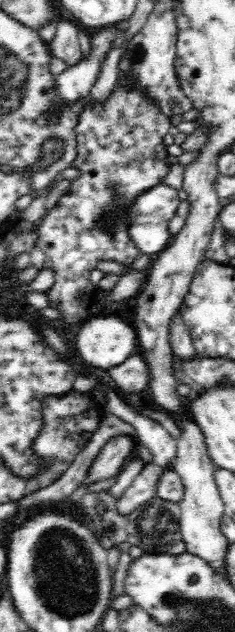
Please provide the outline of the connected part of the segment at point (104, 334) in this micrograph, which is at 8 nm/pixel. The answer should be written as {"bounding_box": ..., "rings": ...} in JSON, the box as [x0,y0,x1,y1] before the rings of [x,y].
{"bounding_box":[76,317,137,368],"rings":[[[115,317],[94,318],[79,326],[76,346],[80,358],[96,368],[112,368],[124,362],[128,356],[137,354],[135,327]]]}

